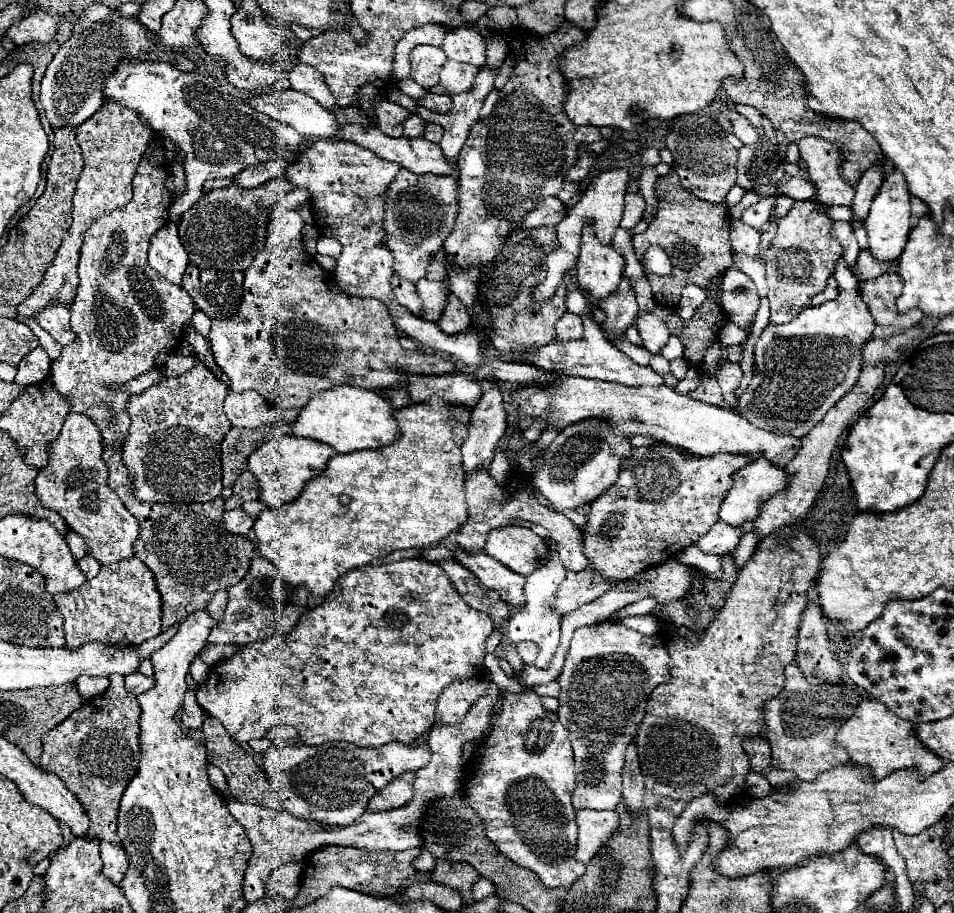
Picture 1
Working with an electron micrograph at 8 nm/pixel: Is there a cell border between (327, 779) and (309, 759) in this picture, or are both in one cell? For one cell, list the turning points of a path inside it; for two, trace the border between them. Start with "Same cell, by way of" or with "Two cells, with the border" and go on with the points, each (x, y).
Same cell, by way of (315, 772)

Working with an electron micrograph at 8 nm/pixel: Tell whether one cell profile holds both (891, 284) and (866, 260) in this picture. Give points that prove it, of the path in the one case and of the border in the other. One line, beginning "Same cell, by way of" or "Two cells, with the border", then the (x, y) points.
Two cells, with the border (860, 282), (868, 281), (869, 279), (875, 279), (875, 277), (880, 277), (881, 275), (888, 273), (889, 271), (897, 270)

